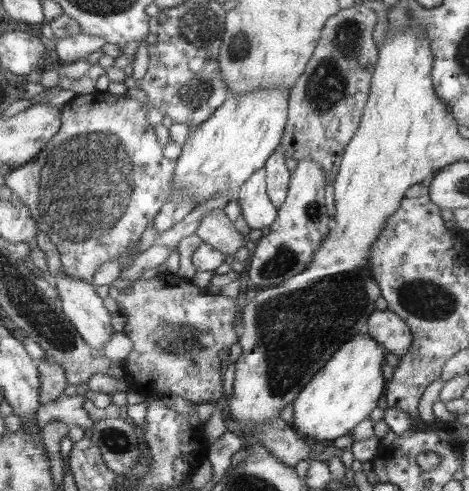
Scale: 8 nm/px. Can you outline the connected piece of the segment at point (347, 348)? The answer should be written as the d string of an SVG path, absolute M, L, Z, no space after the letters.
M370 333L358 334L343 343L323 370L303 387L302 392L292 403L294 410L293 429L304 439L320 445L322 441L333 440L352 433L362 421L368 420L378 405L384 391L382 377L382 351L380 343L372 339Z

